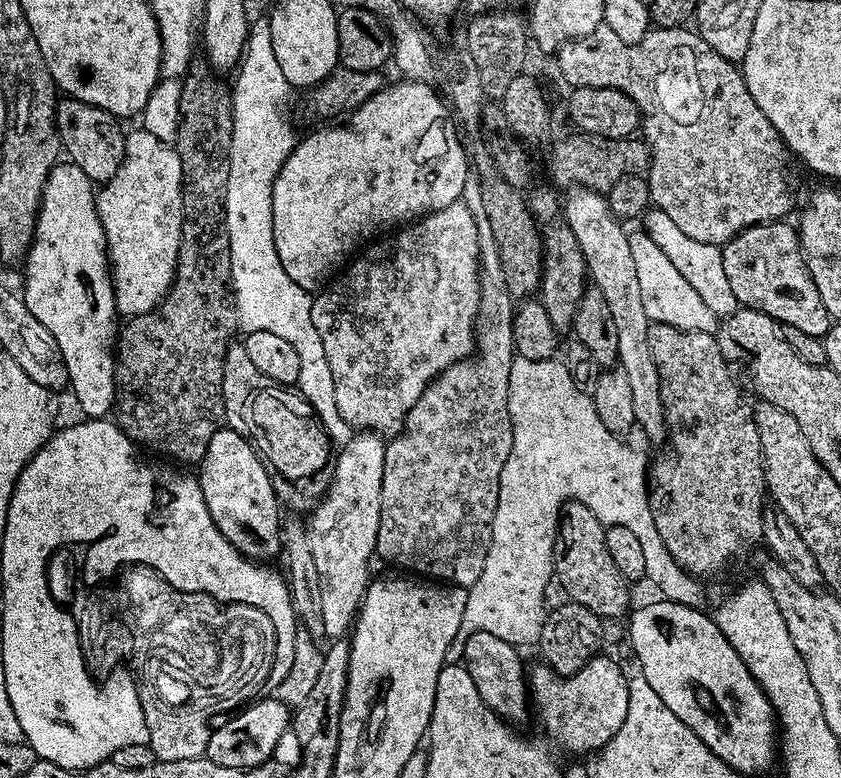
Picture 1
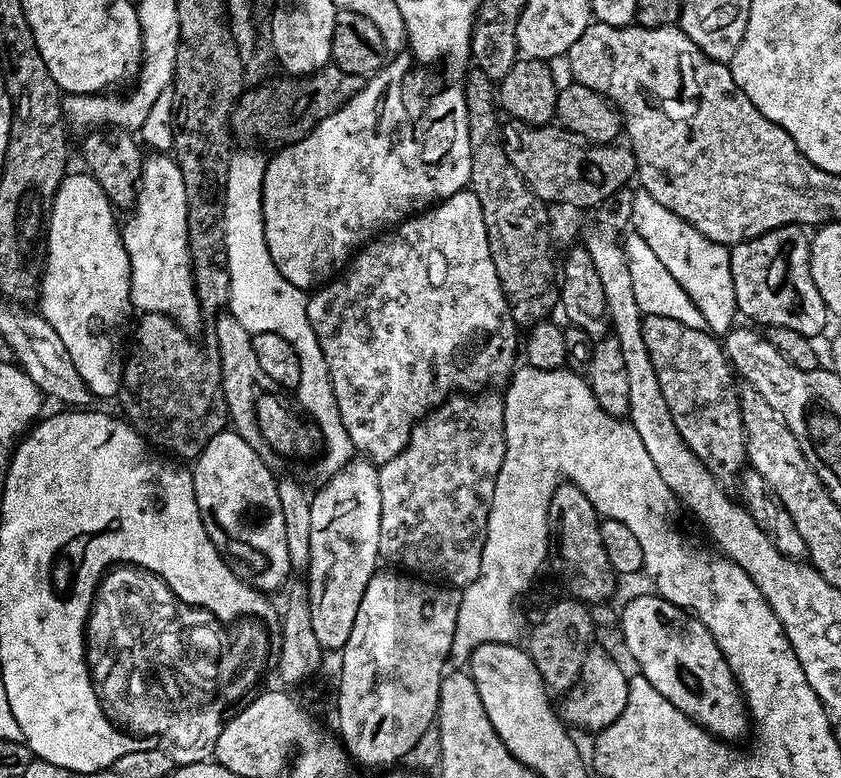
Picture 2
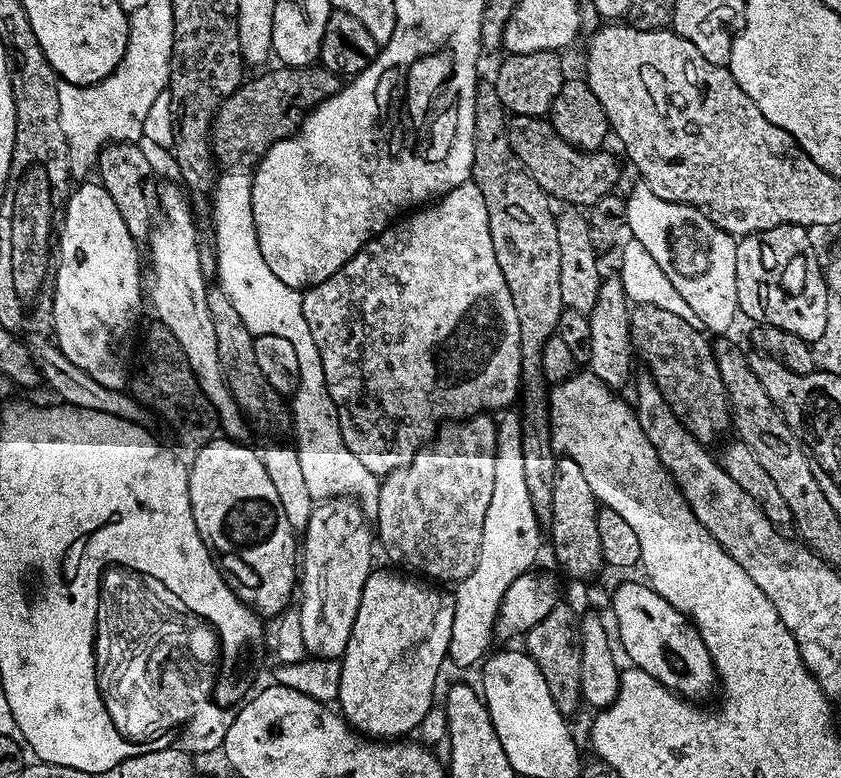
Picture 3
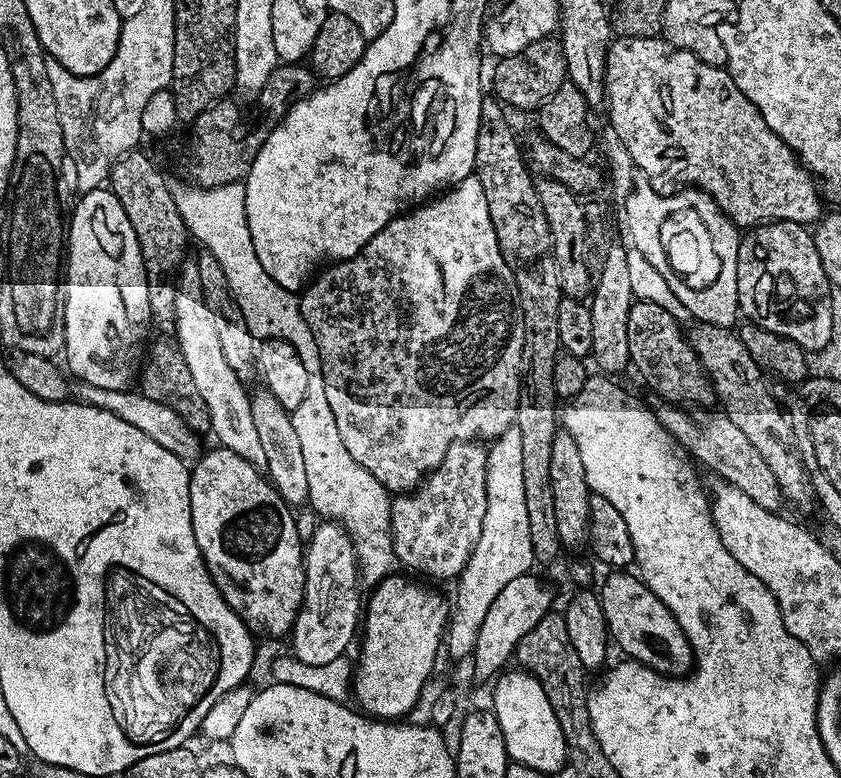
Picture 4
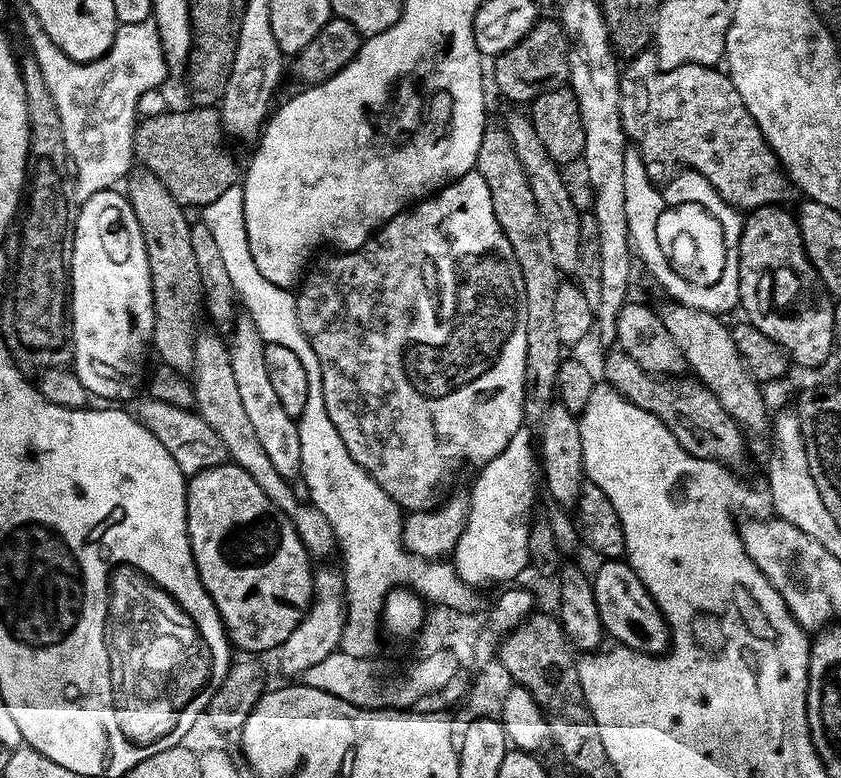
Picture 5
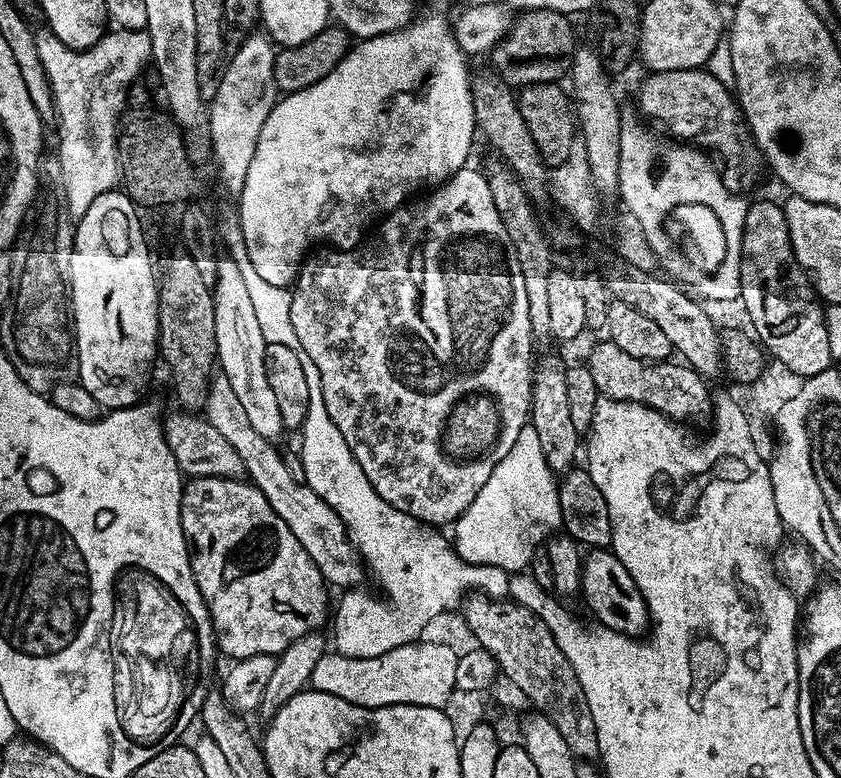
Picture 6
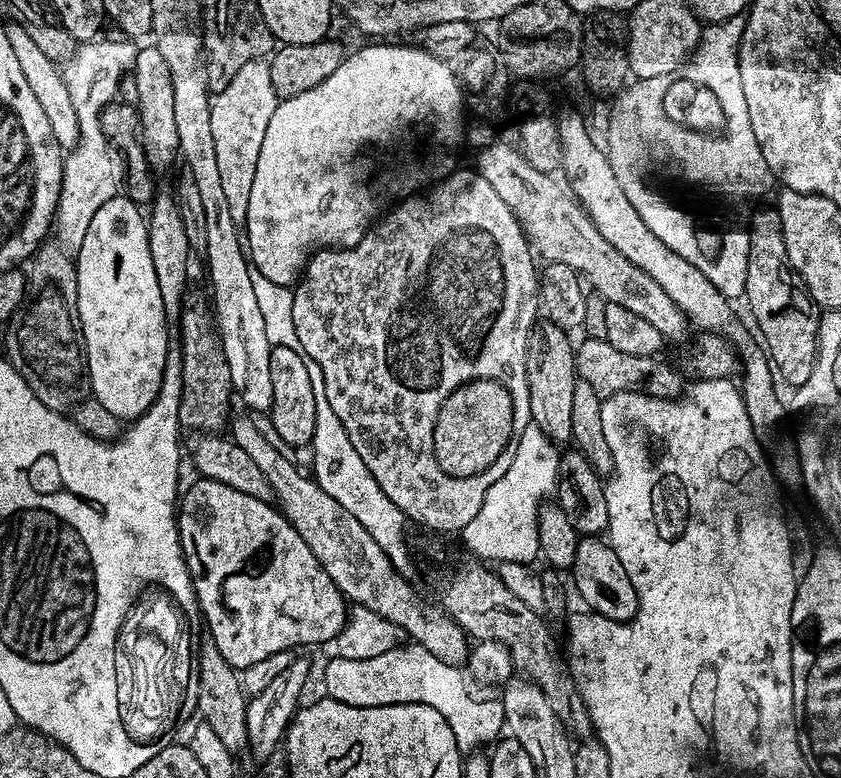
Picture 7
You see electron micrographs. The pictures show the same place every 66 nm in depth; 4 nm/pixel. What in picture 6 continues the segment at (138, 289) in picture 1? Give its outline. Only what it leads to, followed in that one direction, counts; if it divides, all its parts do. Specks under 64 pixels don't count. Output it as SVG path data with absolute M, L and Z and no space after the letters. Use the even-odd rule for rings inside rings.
M213 375L212 384L208 388L208 400L202 412L210 426L214 426L214 430L218 430L218 434L222 434L222 438L226 438L226 442L230 442L230 446L234 446L234 450L241 455L247 479L255 484L258 490L262 490L266 502L274 506L274 514L278 514L278 518L282 518L282 522L290 526L290 534L294 534L294 538L302 542L302 550L310 554L314 566L318 566L325 581L332 586L337 584L340 590L359 585L356 583L360 580L362 564L342 518L338 518L333 508L326 506L326 502L322 502L322 498L318 498L314 490L310 490L307 484L301 482L297 473L295 476L288 469L287 462L280 457L273 441L262 438L262 434L254 431L242 402L238 402L234 389L224 375Z

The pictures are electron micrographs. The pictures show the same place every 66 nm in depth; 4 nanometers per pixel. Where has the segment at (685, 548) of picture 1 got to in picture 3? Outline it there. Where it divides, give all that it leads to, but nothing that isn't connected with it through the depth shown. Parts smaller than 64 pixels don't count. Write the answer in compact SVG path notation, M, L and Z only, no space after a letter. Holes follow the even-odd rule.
M643 304L631 309L633 351L646 362L652 374L651 381L689 434L695 440L709 442L729 431L731 408L712 344L701 334L676 314L658 306Z

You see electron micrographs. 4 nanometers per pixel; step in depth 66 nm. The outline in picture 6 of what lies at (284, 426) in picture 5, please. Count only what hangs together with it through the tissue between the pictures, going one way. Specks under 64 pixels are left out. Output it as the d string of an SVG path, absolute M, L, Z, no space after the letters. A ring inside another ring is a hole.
M221 258L218 262L218 278L212 291L214 298L214 334L216 335L216 359L219 371L228 379L238 402L254 426L254 431L262 438L276 442L286 432L282 422L282 413L278 411L278 402L274 399L274 390L266 374L267 342L262 338L262 329L258 327L258 317L254 315L254 302L246 290L242 279L242 270L231 258Z

